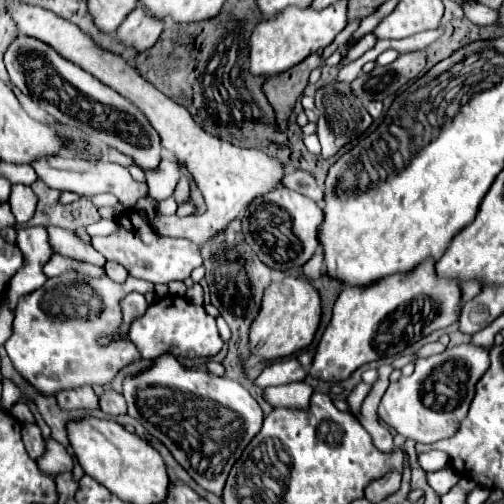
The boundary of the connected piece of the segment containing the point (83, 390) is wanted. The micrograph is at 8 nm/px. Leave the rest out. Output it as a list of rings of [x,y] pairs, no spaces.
[[[80,386],[80,388],[68,388],[60,390],[56,394],[60,408],[72,410],[72,408],[88,408],[96,410],[98,408],[98,396],[94,394],[92,386]]]

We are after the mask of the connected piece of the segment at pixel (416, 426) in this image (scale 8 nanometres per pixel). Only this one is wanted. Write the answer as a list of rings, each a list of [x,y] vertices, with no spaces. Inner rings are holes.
[[[460,344],[444,350],[442,354],[420,358],[412,376],[400,378],[388,386],[380,400],[378,416],[398,434],[416,442],[430,444],[450,438],[458,430],[458,424],[466,418],[468,406],[474,398],[476,380],[482,378],[486,366],[490,366],[488,350],[474,348],[472,344]]]

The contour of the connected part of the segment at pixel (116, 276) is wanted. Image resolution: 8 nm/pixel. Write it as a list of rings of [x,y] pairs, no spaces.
[[[106,262],[104,266],[106,266],[106,274],[108,274],[114,282],[124,282],[124,280],[128,278],[128,272],[126,272],[120,264],[116,264],[116,262]]]

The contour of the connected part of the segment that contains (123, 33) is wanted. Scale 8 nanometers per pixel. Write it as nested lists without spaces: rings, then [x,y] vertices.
[[[136,8],[118,26],[114,38],[116,38],[116,42],[130,46],[136,52],[144,52],[156,44],[162,28],[164,28],[162,22],[150,20],[150,16],[146,16],[146,12],[142,12],[142,8]]]

